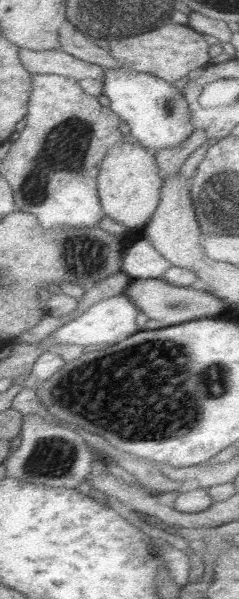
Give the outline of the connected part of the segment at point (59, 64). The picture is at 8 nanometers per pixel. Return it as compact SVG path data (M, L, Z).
M19 48L19 54L23 66L32 74L58 74L78 81L83 78L103 81L106 70L105 67L79 60L60 49L33 51Z

